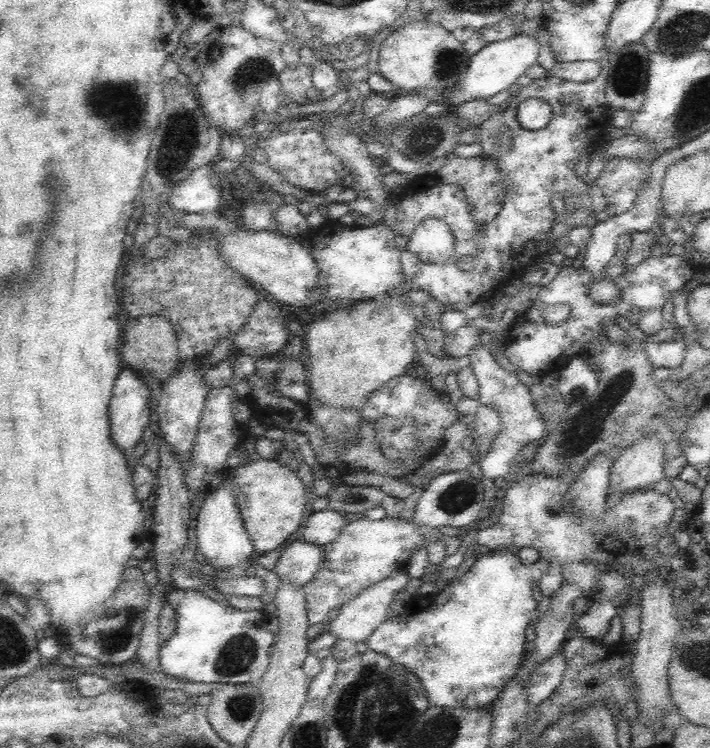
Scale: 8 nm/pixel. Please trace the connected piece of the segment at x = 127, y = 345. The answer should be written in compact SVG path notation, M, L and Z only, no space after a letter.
M157 315L129 317L122 330L124 330L124 344L119 350L122 362L126 362L134 370L142 370L150 378L156 378L161 382L168 379L176 364L180 363L178 351L180 343L170 321Z

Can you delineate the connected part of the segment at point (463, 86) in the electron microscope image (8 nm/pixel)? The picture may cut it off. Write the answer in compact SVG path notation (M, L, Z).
M521 32L506 40L499 40L488 43L481 48L476 54L471 55L470 64L466 72L455 85L454 106L460 103L476 99L492 98L498 92L506 92L509 86L519 81L520 76L538 60L539 44L536 41L537 36L531 34L528 36Z

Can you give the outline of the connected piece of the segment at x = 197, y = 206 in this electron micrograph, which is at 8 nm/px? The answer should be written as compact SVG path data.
M211 165L197 168L173 189L167 203L173 210L194 214L203 212L216 213L220 208L220 192L212 185Z

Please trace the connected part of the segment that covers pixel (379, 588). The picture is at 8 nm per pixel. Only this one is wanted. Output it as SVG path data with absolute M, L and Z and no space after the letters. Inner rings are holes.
M402 568L392 572L388 578L372 584L370 588L362 591L356 598L349 600L347 604L341 607L340 613L330 620L328 632L332 633L337 639L351 640L356 643L364 642L376 630L376 627L388 618L390 602L396 598L398 592L402 592L402 589L408 584L408 580L408 573Z

